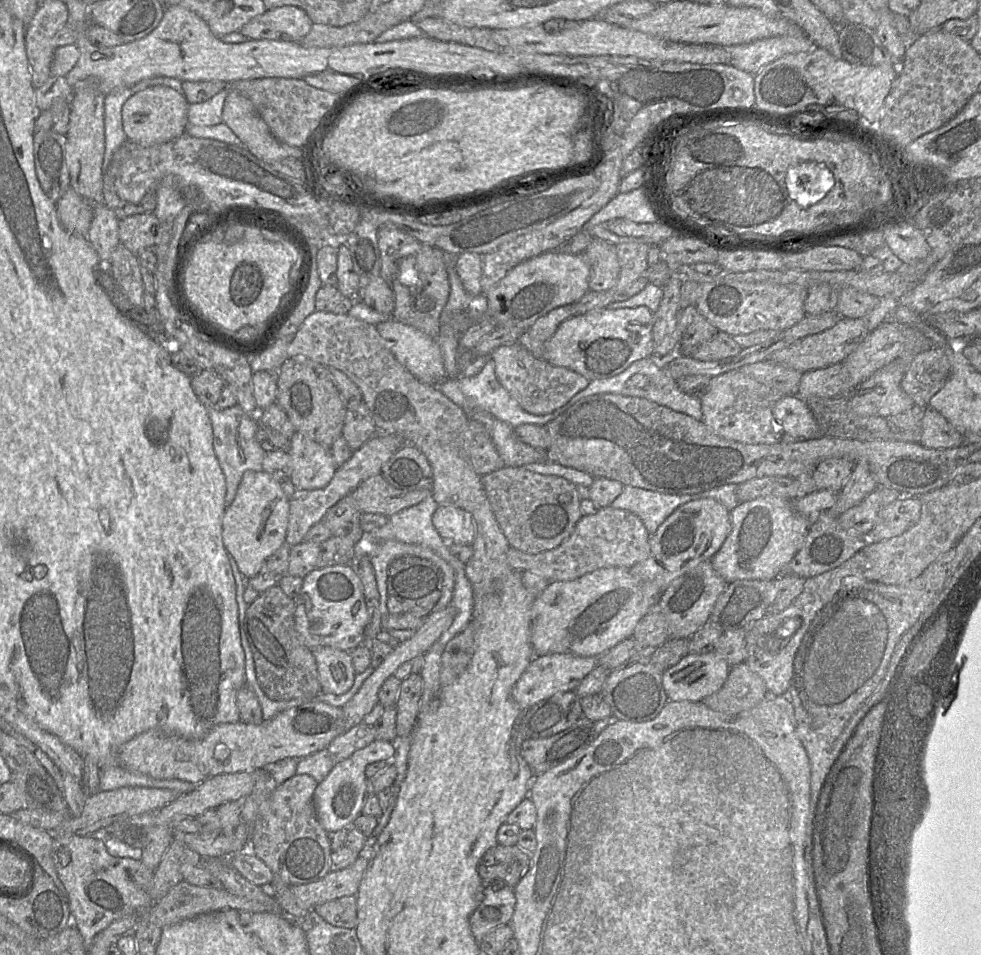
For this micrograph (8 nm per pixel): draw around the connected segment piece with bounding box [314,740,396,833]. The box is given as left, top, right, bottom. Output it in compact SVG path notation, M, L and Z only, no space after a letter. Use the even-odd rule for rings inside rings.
M374 740L366 747L357 750L349 758L334 765L327 777L318 783L314 792L314 807L317 818L326 832L348 829L362 811L367 797L367 777L365 774L368 765L385 761L390 762L396 752L396 743Z

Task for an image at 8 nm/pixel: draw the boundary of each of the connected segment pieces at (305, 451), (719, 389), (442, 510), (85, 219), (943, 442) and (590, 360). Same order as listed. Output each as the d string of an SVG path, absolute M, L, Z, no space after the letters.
M299 431L293 434L288 453L292 459L289 479L295 490L324 488L337 470L331 448L319 444Z
M730 371L710 379L706 394L700 398L702 421L717 435L747 444L775 444L782 441L783 431L775 421L772 410L783 394L766 386L740 371Z
M438 506L432 522L448 543L472 545L476 538L476 527L472 515L461 508Z
M69 187L56 202L60 223L67 230L87 236L93 217L93 207L87 199Z
M924 408L919 444L928 449L944 450L964 444L963 436L936 411Z
M645 306L599 308L576 314L562 322L553 336L544 342L542 359L573 370L587 379L615 376L633 362L653 355L654 313Z

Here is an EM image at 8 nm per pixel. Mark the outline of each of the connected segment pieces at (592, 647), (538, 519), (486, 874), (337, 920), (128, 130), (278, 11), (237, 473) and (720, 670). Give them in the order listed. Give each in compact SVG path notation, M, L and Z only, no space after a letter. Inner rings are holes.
M604 567L573 580L553 581L535 598L531 608L531 645L535 656L571 653L599 657L620 641L632 636L639 620L658 602L658 590L637 580L623 567Z
M505 466L482 476L495 518L509 545L527 553L551 550L573 531L583 513L576 485L560 476Z
M498 844L485 852L478 864L482 879L501 879L506 886L514 888L526 874L530 865L529 853L518 845Z
M356 895L325 902L316 906L312 912L314 916L322 918L335 927L355 929L357 925Z
M155 85L133 94L122 107L122 127L127 140L150 147L178 138L185 133L188 109L185 96L169 86Z
M283 5L266 10L245 24L240 33L252 40L276 40L299 43L311 30L312 20L307 13L293 5Z
M238 404L223 410L217 410L214 407L207 410L212 423L214 452L225 476L227 486L225 506L228 507L235 499L244 473L248 470L263 471L262 463L266 452L255 439L259 430L258 422L245 414Z
M716 652L688 653L663 671L662 686L670 701L698 702L722 687L730 669Z

